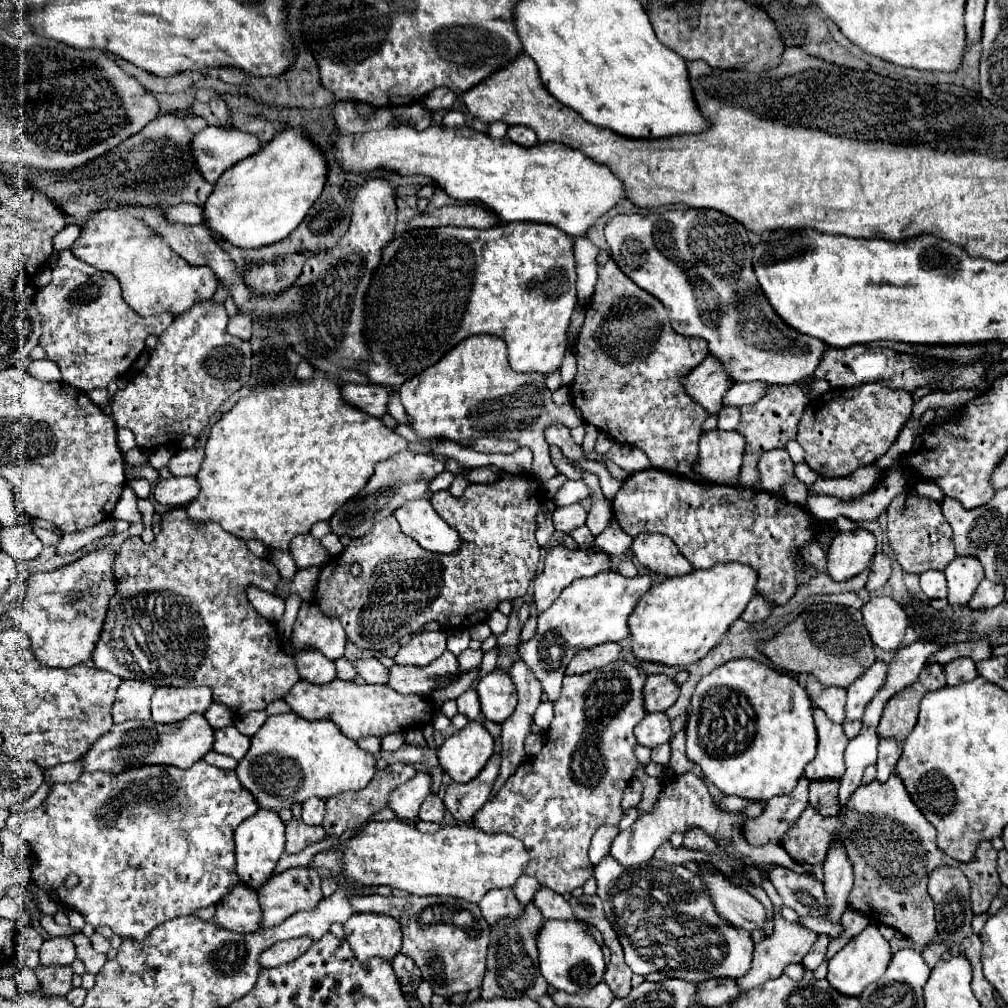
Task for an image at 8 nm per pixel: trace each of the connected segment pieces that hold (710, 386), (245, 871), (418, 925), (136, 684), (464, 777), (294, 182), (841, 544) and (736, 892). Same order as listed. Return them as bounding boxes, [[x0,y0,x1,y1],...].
[[681,356,729,414],[235,808,285,890],[351,896,489,996],[113,680,155,722],[439,720,493,784],[203,128,325,250],[827,528,875,582],[699,864,765,930]]

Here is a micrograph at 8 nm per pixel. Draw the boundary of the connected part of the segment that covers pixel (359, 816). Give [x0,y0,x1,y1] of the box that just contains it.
[323,762,417,838]

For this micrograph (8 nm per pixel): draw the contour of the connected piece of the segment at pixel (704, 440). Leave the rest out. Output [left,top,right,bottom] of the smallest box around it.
[695,430,745,484]

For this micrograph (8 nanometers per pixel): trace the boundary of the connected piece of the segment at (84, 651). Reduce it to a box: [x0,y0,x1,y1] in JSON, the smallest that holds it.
[5,546,115,668]

